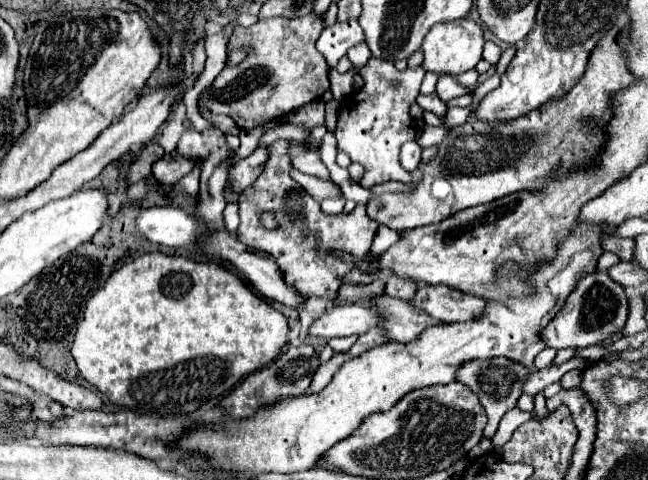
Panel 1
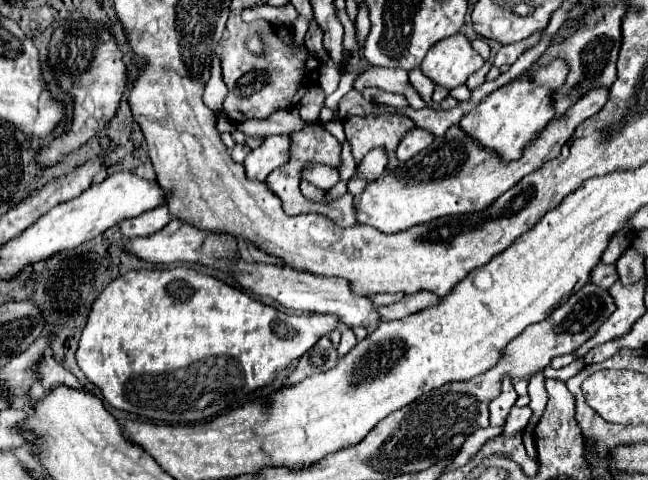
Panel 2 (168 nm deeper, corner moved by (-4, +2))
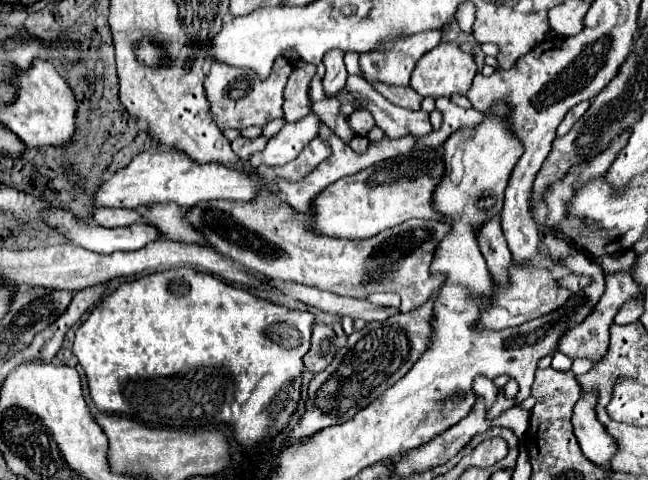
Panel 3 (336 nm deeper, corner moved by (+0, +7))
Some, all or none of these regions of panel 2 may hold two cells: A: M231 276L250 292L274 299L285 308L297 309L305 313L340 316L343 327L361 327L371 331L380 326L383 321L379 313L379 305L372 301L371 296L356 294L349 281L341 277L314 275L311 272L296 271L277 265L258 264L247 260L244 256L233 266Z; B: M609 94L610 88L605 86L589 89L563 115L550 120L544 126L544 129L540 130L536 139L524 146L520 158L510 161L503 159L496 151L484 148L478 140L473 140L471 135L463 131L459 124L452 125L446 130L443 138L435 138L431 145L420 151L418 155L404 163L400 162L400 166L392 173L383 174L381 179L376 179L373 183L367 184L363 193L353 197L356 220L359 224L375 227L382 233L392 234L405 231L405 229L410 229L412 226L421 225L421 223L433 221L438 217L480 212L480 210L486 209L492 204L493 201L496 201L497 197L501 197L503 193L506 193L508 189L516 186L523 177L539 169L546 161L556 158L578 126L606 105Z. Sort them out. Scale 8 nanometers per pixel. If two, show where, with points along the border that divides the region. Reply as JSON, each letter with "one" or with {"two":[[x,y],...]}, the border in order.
{"A":"one","B":"one"}

